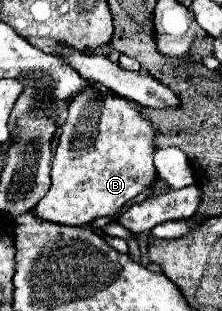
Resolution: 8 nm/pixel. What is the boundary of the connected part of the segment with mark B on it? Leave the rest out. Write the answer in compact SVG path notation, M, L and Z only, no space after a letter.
M95 86L85 88L69 104L69 116L61 128L59 144L51 164L53 184L33 210L35 216L43 220L67 226L85 226L99 216L113 218L121 212L123 206L127 206L137 194L147 190L157 178L153 166L153 152L157 150L153 138L157 134L157 128L151 124L147 114L139 108L97 108L95 92Z

